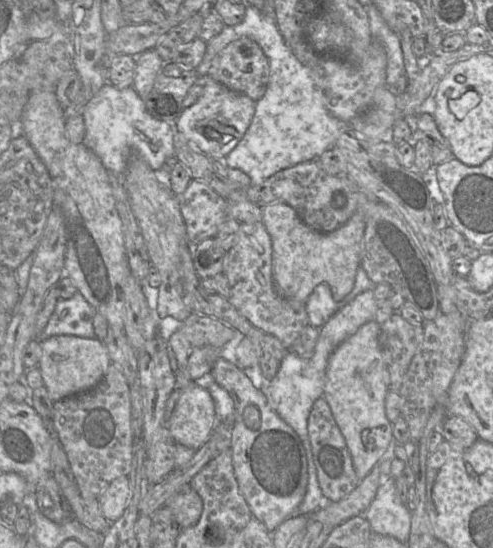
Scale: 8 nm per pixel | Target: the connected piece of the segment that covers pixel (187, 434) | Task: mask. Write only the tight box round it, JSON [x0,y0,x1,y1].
[168,330,216,450]

